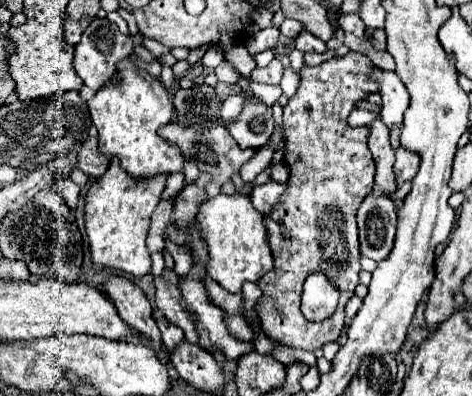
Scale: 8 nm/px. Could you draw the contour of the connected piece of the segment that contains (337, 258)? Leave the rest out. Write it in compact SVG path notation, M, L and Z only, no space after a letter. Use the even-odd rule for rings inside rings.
M362 53L328 59L316 67L302 65L300 87L284 107L284 163L290 167L290 177L276 207L264 215L274 269L258 281L262 297L256 305L266 337L280 345L316 351L336 341L344 329L344 307L360 283L354 217L362 197L374 187L374 159L368 149L370 129L352 129L346 119L358 101L380 91L370 79L372 67ZM314 271L324 271L340 289L336 313L322 323L308 321L300 311L304 279Z

